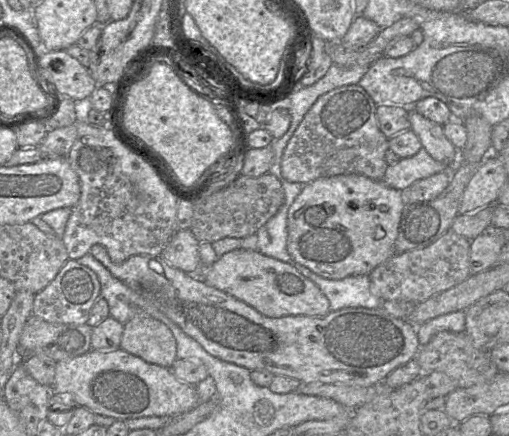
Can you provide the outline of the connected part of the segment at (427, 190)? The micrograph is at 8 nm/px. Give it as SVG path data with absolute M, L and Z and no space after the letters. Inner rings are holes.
M453 167L412 183L401 190L405 205L420 201L430 201L438 197L449 185L453 175Z

